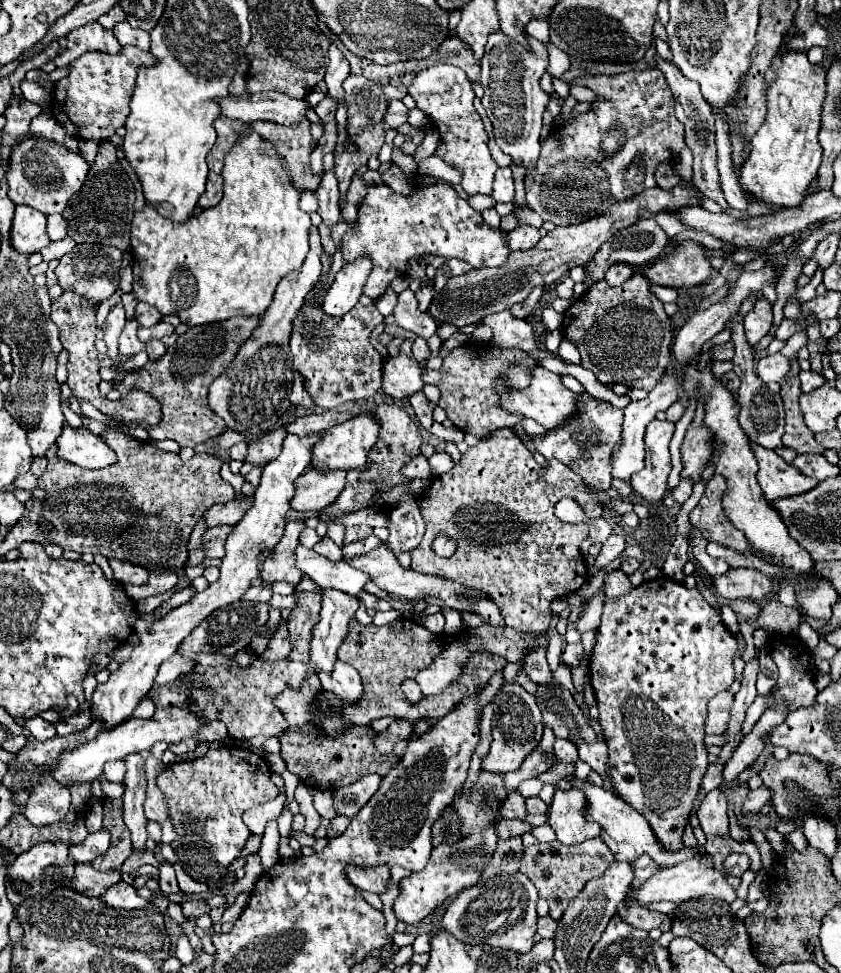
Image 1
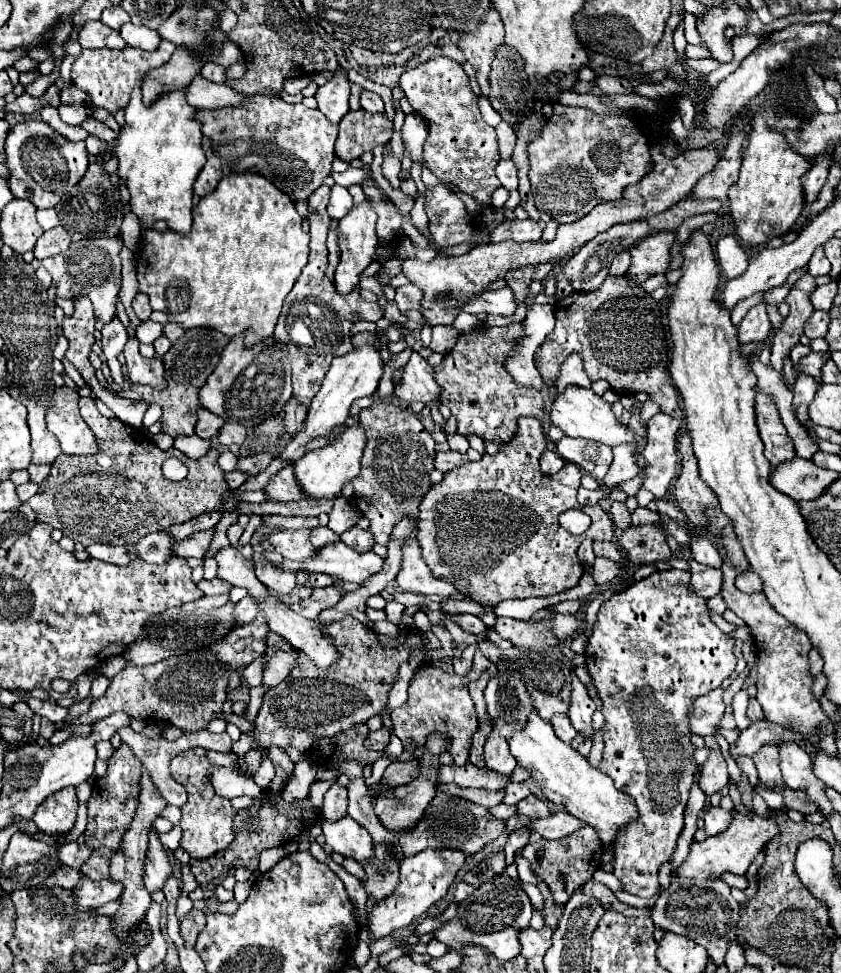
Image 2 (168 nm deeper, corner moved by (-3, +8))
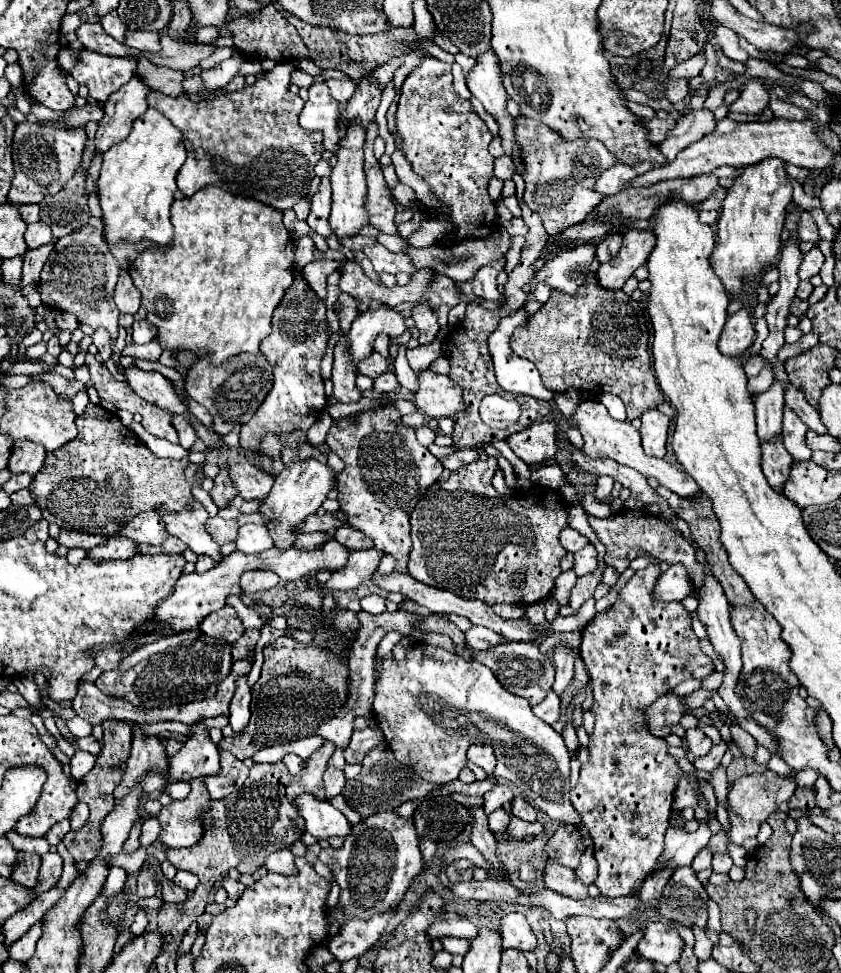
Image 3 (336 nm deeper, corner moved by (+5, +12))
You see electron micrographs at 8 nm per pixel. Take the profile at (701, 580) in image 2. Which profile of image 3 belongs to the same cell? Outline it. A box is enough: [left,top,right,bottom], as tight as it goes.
[652,564,692,602]

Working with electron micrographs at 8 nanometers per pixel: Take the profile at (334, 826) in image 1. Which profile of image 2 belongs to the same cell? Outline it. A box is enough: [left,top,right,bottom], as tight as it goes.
[322,784,348,822]

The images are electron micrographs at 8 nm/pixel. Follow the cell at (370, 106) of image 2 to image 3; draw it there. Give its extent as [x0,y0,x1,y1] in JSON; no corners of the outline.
[326,80,356,102]

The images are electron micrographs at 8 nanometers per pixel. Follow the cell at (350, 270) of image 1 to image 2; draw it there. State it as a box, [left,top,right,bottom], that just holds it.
[334,202,378,296]

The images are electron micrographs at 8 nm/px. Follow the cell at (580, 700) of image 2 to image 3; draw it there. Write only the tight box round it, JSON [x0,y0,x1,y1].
[552,644,578,696]

